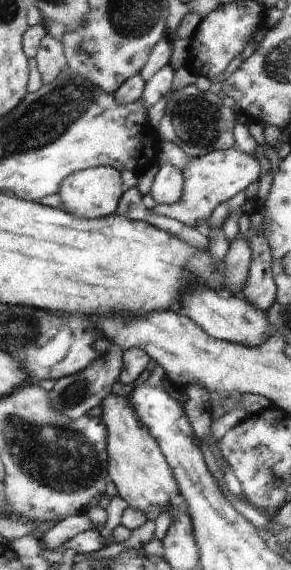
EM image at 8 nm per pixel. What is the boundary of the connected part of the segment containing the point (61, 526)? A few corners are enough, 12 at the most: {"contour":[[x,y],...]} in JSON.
{"contour":[[86,513],[64,517],[44,533],[42,545],[60,550],[95,526]]}

